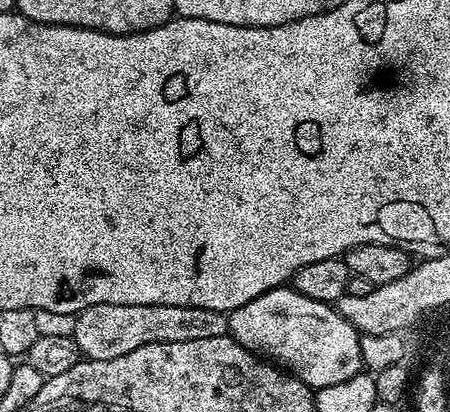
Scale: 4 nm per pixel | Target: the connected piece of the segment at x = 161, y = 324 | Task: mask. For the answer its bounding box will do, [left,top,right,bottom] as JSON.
[74,304,229,360]

